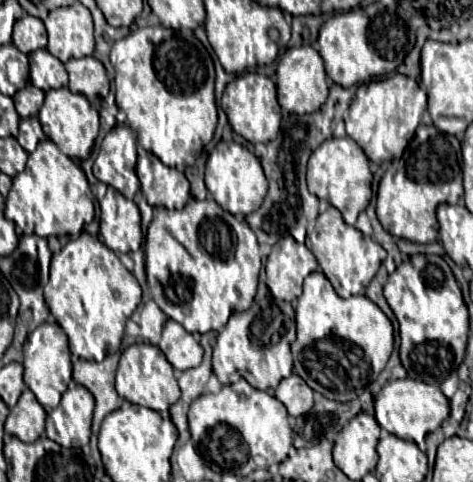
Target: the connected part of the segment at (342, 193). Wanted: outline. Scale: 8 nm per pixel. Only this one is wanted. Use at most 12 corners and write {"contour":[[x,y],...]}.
{"contour":[[349,136],[307,164],[309,192],[349,226],[371,200],[369,160]]}

